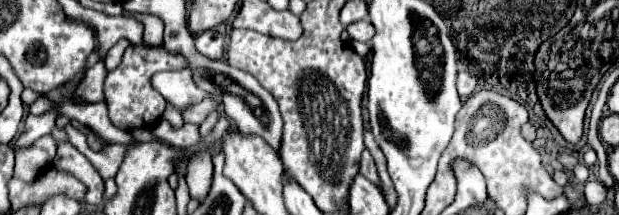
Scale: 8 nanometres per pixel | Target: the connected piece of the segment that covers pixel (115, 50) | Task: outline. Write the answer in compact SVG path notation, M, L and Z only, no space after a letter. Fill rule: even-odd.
M120 39L109 51L107 51L107 69L113 71L119 63L121 63L121 57L125 53L125 49L129 47L130 42L127 39Z

